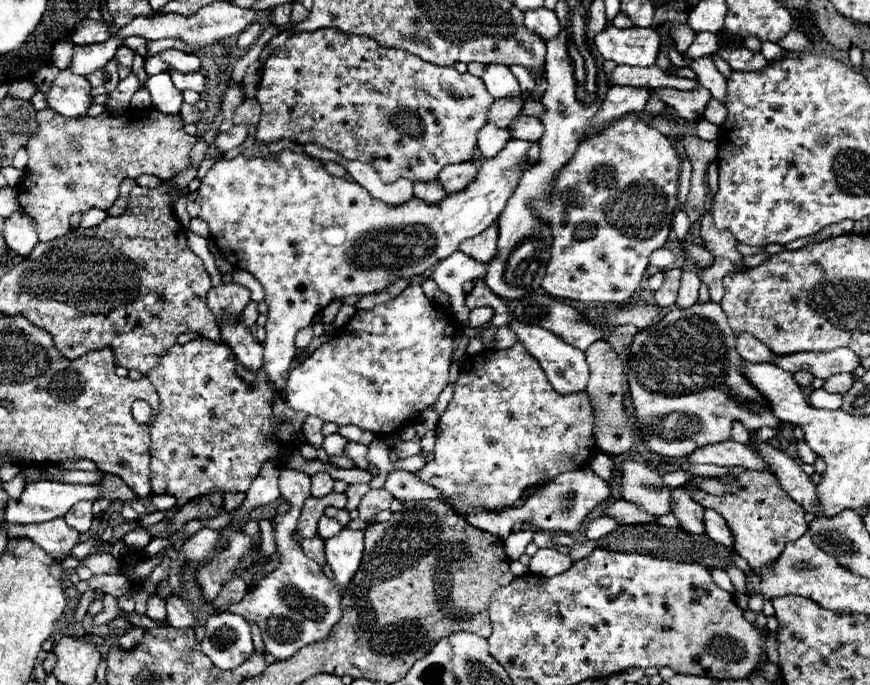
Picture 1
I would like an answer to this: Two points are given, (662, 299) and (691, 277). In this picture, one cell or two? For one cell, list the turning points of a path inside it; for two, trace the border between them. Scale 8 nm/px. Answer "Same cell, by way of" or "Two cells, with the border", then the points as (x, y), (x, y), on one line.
Two cells, with the border (675, 306), (680, 288), (682, 269)

